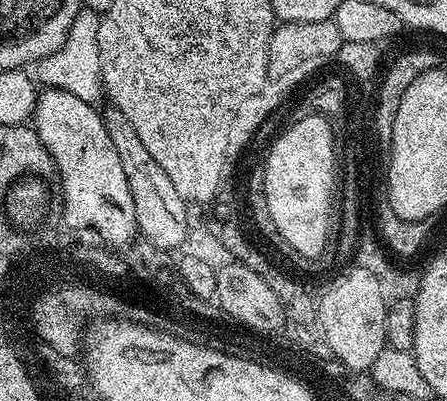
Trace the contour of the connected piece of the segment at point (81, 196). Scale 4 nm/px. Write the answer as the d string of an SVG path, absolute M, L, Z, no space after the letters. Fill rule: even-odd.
M44 89L36 99L34 128L54 163L60 165L64 189L68 192L68 221L102 243L121 245L132 233L134 195L128 193L128 177L120 169L118 151L110 143L110 134L104 130L104 120L96 108L95 104L71 97L61 89Z

